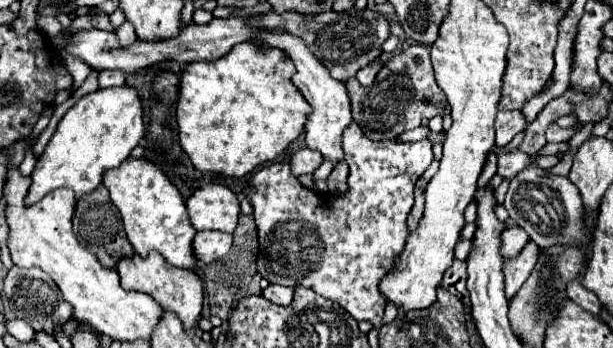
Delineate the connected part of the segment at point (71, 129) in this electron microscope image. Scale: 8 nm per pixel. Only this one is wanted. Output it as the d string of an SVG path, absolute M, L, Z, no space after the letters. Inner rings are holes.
M100 88L82 96L58 122L52 140L48 142L44 154L38 158L26 202L34 204L42 200L50 190L64 186L72 186L76 196L92 192L102 182L104 170L120 166L130 156L132 148L138 146L144 134L146 128L142 118L142 102L136 88Z

